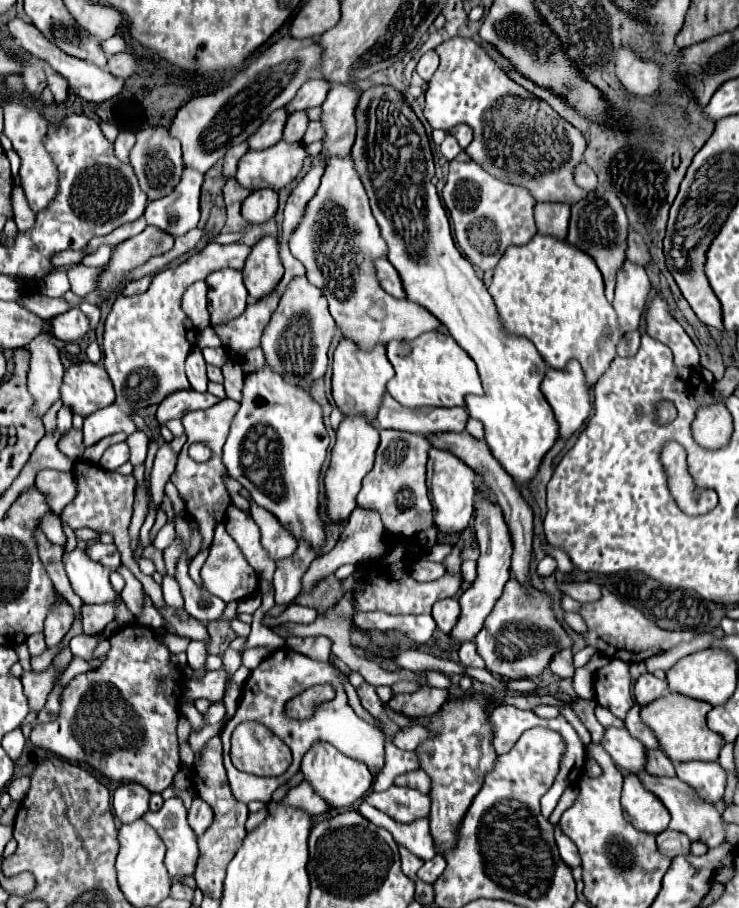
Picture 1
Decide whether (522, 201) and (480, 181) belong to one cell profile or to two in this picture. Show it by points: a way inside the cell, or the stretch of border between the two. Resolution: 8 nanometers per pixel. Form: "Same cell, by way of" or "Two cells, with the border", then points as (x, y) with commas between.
Same cell, by way of (505, 187)

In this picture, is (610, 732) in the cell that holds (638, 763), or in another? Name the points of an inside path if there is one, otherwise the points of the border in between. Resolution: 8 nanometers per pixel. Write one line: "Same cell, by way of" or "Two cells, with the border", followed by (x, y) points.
Same cell, by way of (625, 743)

